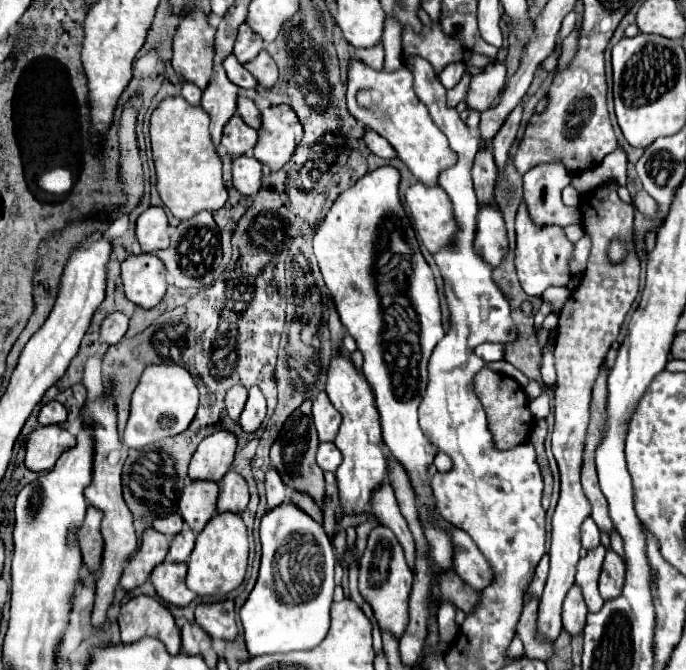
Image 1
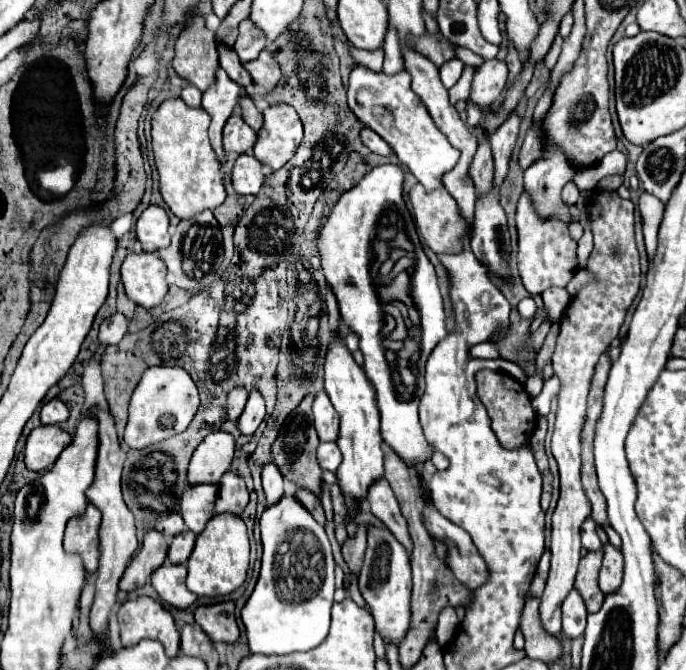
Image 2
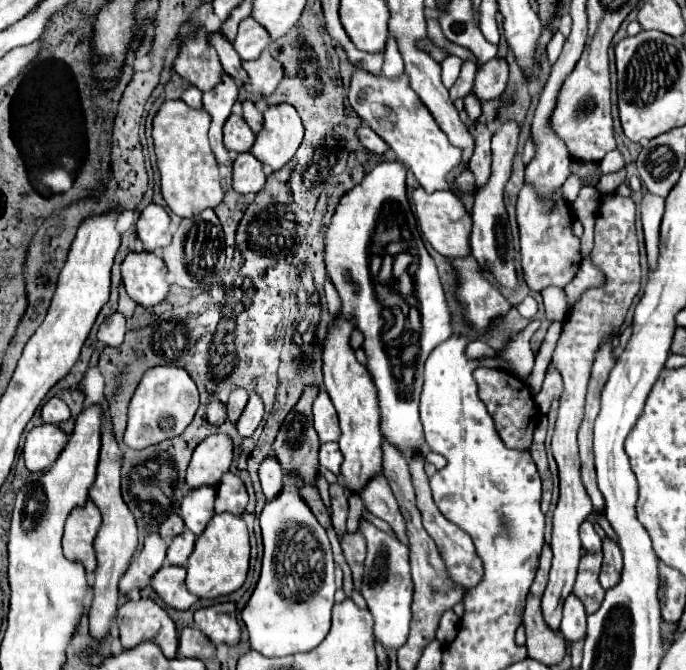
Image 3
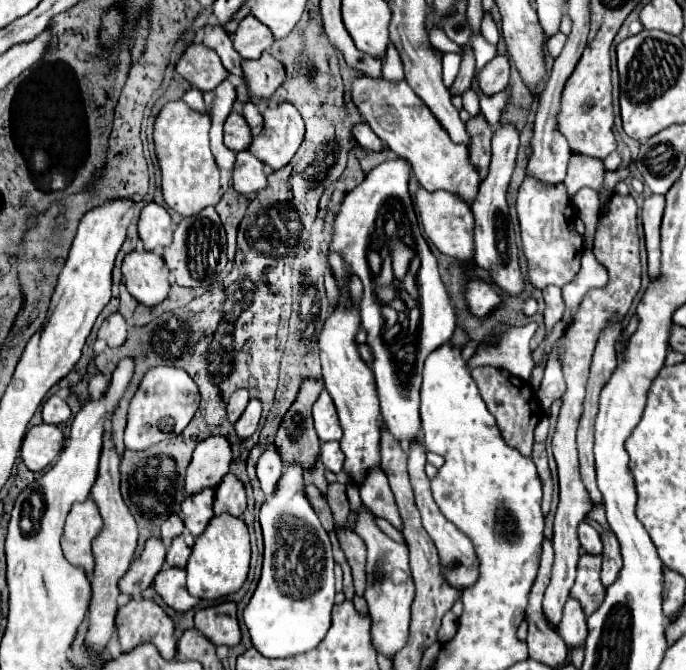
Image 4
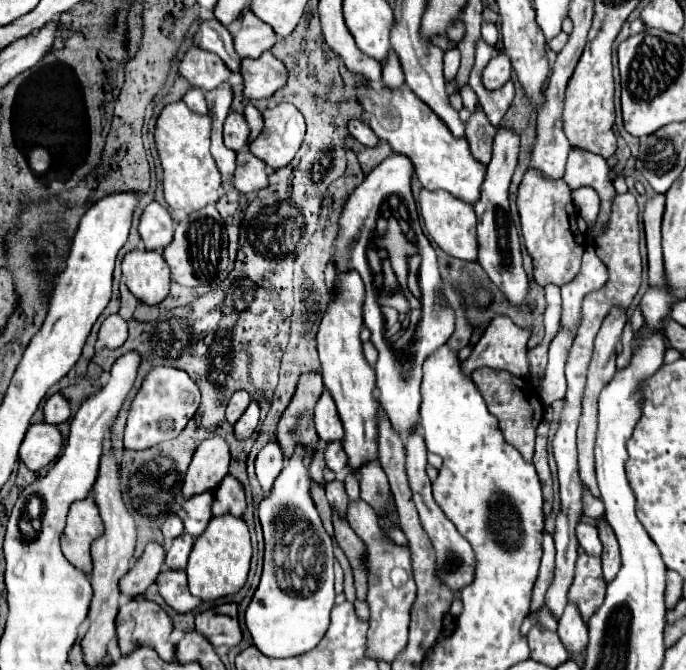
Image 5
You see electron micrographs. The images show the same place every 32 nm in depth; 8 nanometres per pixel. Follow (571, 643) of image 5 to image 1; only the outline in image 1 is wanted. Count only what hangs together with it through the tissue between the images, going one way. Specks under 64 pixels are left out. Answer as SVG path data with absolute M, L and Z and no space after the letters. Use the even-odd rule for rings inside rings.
M572 588L564 600L564 606L562 606L562 624L564 624L564 630L570 634L570 636L578 636L582 634L584 630L584 624L586 624L586 604L584 604L584 598L582 598L582 592L580 588Z

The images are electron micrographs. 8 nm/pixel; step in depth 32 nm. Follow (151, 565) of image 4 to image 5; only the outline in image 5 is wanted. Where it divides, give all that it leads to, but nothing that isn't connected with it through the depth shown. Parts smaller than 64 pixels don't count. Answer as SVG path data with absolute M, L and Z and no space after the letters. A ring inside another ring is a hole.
M154 542L148 544L144 554L132 566L132 570L126 576L122 576L120 592L130 598L142 596L146 592L146 588L152 582L156 582L162 564L164 564L164 548Z

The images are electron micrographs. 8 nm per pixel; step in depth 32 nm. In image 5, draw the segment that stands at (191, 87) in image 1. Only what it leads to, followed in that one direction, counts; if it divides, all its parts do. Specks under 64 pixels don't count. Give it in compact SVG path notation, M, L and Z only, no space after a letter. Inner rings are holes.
M192 88L184 94L182 98L186 102L186 106L196 112L196 114L208 114L208 108L206 108L206 98L204 98L204 90L198 90L198 88Z

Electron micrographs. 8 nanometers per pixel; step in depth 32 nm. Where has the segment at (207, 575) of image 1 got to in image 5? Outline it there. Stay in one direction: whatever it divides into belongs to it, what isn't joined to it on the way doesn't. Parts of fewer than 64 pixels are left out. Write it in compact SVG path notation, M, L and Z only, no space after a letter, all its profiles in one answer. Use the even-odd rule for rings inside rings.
M214 516L200 538L196 538L186 566L188 588L192 596L200 600L218 600L228 594L236 594L248 578L252 558L250 532L242 518L236 516Z

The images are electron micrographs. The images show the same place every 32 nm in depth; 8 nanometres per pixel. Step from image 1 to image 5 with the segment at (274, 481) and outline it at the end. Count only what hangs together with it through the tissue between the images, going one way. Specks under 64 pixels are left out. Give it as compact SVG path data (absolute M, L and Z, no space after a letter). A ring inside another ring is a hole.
M272 436L256 456L256 476L262 484L264 494L268 494L268 488L272 488L272 480L276 480L276 476L280 474L280 468L284 466L282 462L284 462L284 452L276 436Z

